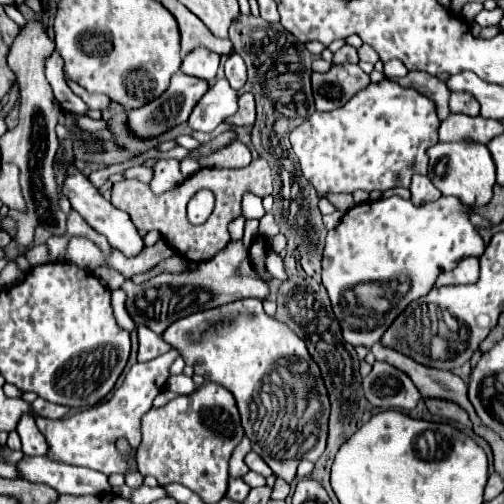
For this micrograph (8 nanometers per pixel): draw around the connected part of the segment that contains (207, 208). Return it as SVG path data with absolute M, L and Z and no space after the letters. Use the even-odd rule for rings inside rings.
M209 190L197 192L187 205L187 217L193 225L200 225L208 219L214 209L215 197Z

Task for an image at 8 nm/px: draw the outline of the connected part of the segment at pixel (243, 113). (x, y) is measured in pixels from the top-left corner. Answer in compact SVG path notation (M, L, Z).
M242 93L238 99L238 111L228 119L230 125L252 125L256 121L256 109L254 109L254 95Z

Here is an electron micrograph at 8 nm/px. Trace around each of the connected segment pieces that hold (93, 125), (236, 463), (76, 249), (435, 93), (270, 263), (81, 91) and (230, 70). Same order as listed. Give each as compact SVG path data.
M76 116L76 125L83 131L95 132L101 129L108 129L106 119L95 120L88 116Z
M242 439L242 443L234 449L230 457L230 477L244 477L250 469L244 465L244 455L250 451L250 439Z
M72 237L68 242L64 261L70 261L86 271L92 271L94 267L106 263L106 257L92 241L85 237Z
M412 71L404 79L400 79L400 83L406 85L406 87L414 87L422 95L426 95L430 101L434 101L440 119L444 119L444 115L450 113L450 109L448 109L450 89L446 87L446 81L432 77L432 75L426 75L422 71Z
M270 251L266 259L266 265L267 265L268 271L274 277L278 278L281 281L284 281L287 279L287 275L283 267L282 258L278 254Z
M68 79L68 83L70 83L70 89L90 107L90 109L98 109L98 111L104 111L104 109L108 109L110 107L110 97L108 95L94 95L94 93L88 93L84 87L80 87L80 85L76 85L74 81L70 81Z
M236 53L228 55L228 59L224 63L224 73L236 91L246 83L246 65L244 65L242 57L238 57Z

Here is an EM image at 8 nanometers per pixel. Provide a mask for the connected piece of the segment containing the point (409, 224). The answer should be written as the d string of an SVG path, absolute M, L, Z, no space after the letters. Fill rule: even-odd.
M392 195L388 199L378 199L370 203L354 205L342 217L340 225L326 235L324 259L322 259L322 283L330 295L334 313L342 325L342 335L350 345L372 347L382 337L382 331L390 325L390 313L384 325L374 329L354 329L344 321L340 309L340 295L344 289L354 287L362 281L388 283L406 277L410 283L408 293L398 301L396 315L414 299L426 295L434 287L436 279L444 271L452 271L462 259L484 253L484 241L470 223L470 207L456 197L440 197L432 203L414 205L412 199L402 199Z

